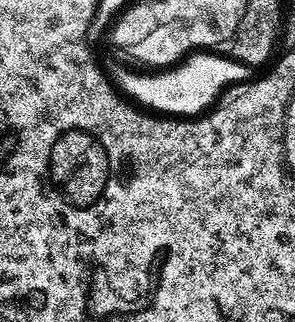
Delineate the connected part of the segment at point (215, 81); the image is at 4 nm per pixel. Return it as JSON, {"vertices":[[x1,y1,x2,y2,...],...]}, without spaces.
{"vertices":[[195,51,177,67,163,72,161,69,153,75,141,75,123,65,106,68,108,80,128,100,147,108,152,112,191,118,206,112,218,100,219,94,228,86,248,81,252,78,253,71,250,66,235,61,230,56,215,55,213,51]]}

